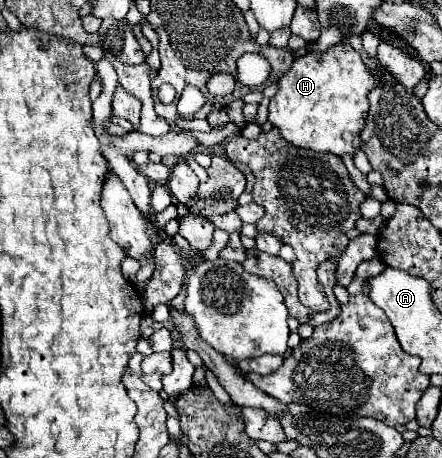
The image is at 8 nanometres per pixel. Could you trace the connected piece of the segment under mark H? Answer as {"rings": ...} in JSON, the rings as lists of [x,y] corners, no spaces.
{"rings":[[[335,44],[325,52],[307,52],[301,58],[295,58],[291,70],[279,78],[279,90],[271,98],[269,104],[269,122],[279,128],[281,136],[291,142],[293,146],[323,152],[323,154],[355,154],[357,148],[363,146],[361,142],[361,130],[367,120],[367,108],[369,100],[367,94],[375,88],[375,78],[369,72],[369,68],[363,64],[361,56],[353,46],[347,44]]]}

